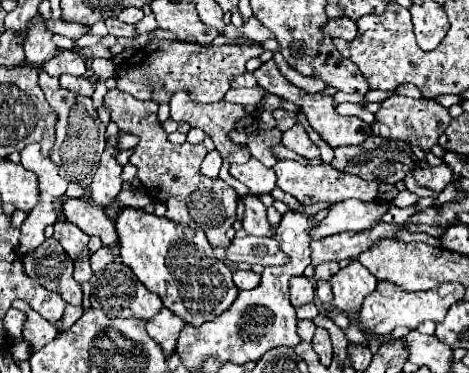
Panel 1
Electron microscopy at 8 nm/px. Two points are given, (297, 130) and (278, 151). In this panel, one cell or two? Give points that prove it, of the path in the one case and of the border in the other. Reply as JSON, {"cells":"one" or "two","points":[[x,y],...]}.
{"cells":"two","points":[[282,143],[285,148],[289,148],[289,150],[292,150],[293,152],[296,152],[297,154],[300,154],[301,156],[304,156],[308,159]]}

